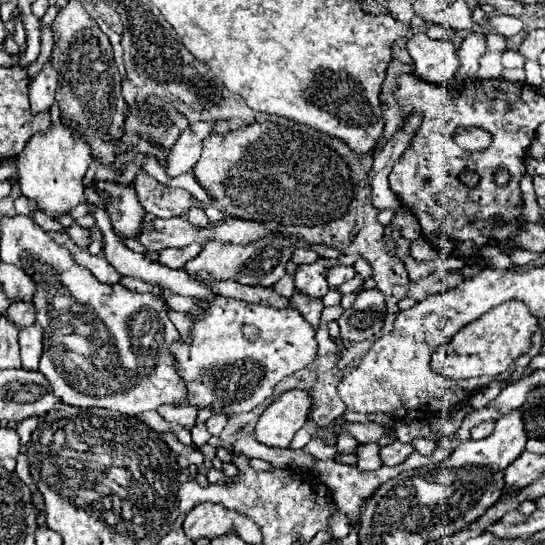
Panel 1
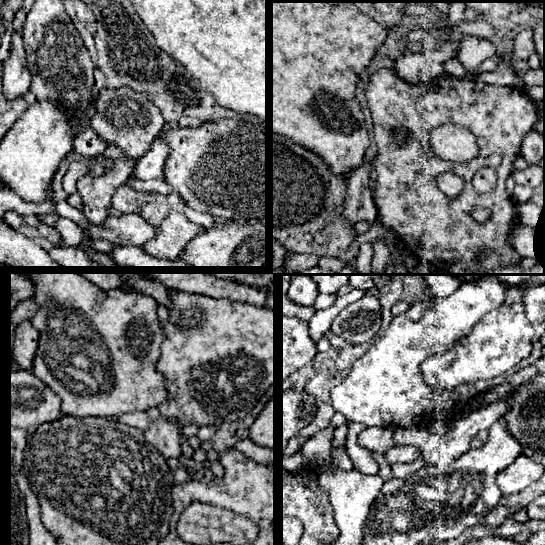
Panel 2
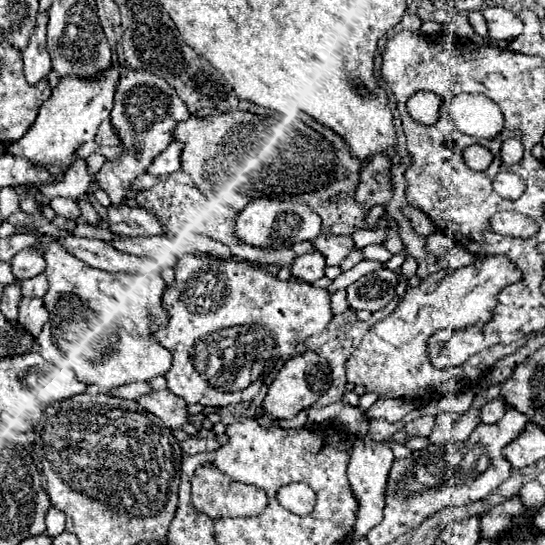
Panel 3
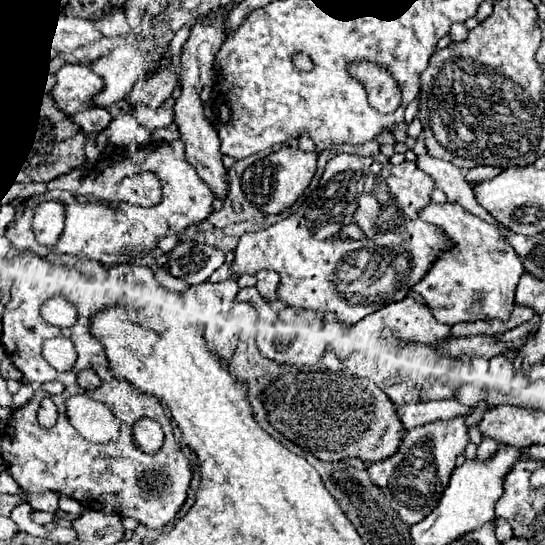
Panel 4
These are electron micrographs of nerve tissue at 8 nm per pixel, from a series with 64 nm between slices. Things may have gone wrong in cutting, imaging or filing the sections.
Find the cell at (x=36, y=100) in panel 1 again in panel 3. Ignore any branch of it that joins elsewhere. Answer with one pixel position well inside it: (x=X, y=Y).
(x=37, y=65)

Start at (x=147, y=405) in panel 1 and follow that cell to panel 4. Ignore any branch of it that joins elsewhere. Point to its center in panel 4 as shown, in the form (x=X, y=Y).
(x=475, y=279)

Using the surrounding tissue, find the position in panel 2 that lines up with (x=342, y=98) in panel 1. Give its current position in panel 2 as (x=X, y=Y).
(x=323, y=104)

